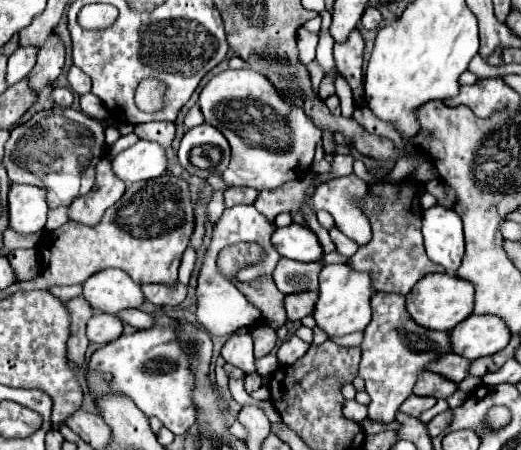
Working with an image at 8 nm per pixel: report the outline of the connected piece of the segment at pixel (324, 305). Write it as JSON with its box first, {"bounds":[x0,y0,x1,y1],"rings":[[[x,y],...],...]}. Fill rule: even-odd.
{"bounds":[314,263,376,337],"rings":[[[348,263],[324,265],[324,269],[320,271],[320,297],[318,297],[316,311],[314,311],[314,319],[316,319],[318,327],[324,329],[328,333],[328,337],[364,331],[372,319],[370,297],[374,293],[376,291],[372,287],[370,273],[356,271]]]}

